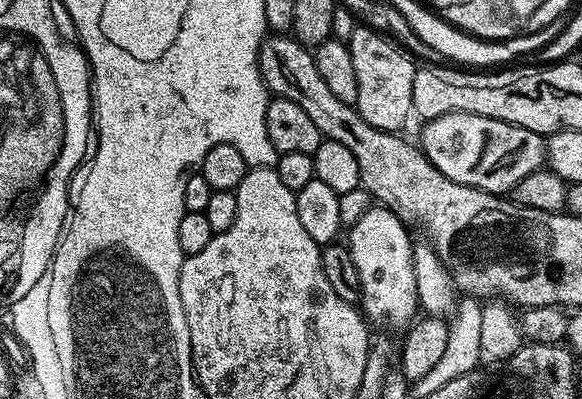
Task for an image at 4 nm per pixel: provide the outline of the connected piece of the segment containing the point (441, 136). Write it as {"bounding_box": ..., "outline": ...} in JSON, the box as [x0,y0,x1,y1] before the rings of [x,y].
{"bounding_box":[420,113,546,196],"outline":[[[444,113],[435,119],[425,120],[421,126],[420,146],[433,167],[460,185],[475,187],[493,195],[505,196],[513,192],[514,186],[524,181],[528,173],[543,166],[546,157],[543,136],[532,129],[476,113]]]}

